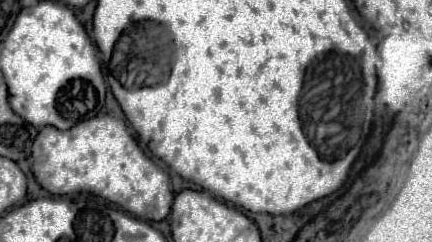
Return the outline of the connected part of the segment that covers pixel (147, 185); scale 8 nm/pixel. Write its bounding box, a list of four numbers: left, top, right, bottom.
[33,116,173,222]

